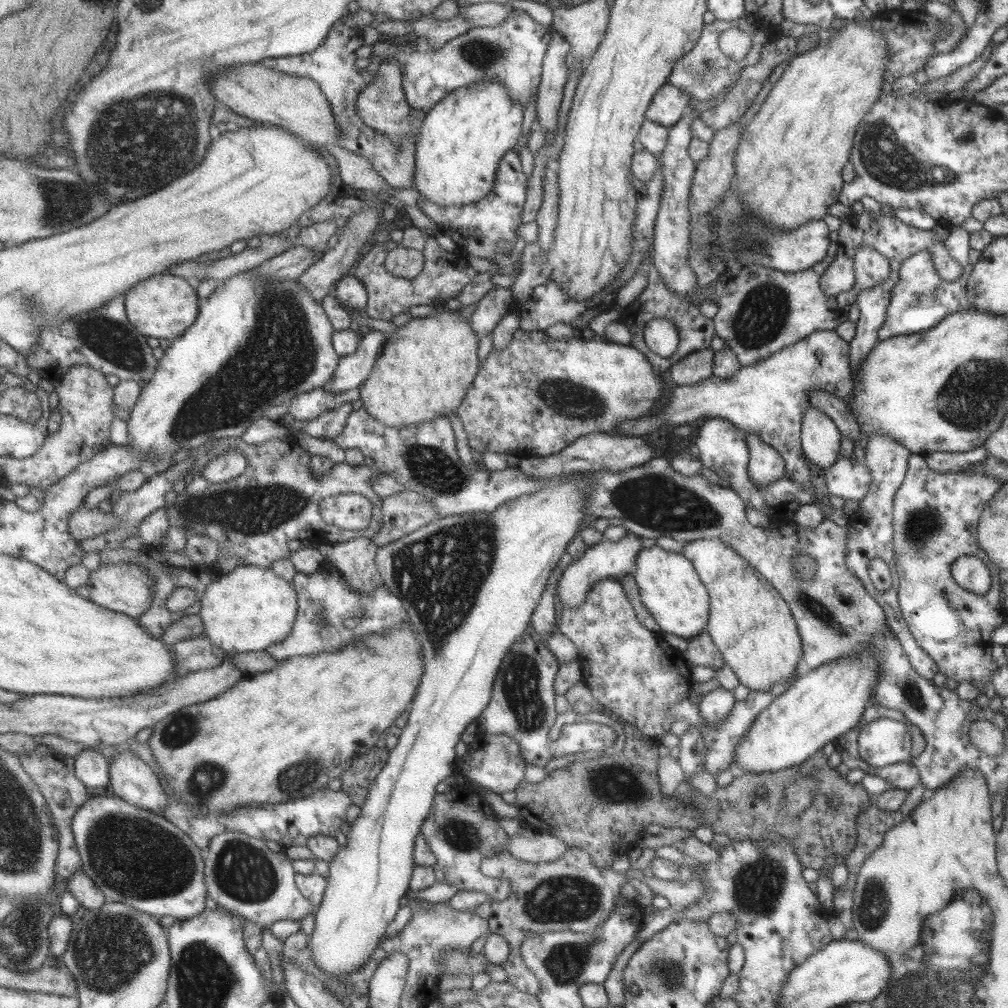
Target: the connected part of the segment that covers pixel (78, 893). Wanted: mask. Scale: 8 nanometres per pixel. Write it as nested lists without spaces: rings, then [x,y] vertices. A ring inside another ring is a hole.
[[[83,869],[76,870],[67,879],[67,890],[89,910],[99,910],[107,902],[106,894]]]

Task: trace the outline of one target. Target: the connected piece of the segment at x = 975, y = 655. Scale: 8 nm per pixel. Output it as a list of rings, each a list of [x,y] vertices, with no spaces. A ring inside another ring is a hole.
[[[911,452],[906,469],[905,478],[897,488],[892,504],[892,543],[898,574],[900,611],[917,646],[935,662],[939,674],[951,678],[956,683],[963,680],[970,682],[981,692],[985,687],[983,682],[991,682],[993,671],[998,667],[990,653],[993,642],[989,636],[995,628],[1007,621],[1007,615],[997,596],[1002,587],[1000,570],[979,548],[976,541],[976,526],[979,515],[1004,482],[1000,481],[1000,478],[984,475],[979,471],[941,474],[926,465],[923,454]],[[963,555],[978,556],[987,564],[991,576],[991,584],[988,587],[982,589],[964,587],[952,579],[950,564],[955,558]]]

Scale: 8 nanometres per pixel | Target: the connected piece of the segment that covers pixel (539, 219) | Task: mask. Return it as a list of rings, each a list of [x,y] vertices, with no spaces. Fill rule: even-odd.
[[[547,164],[544,168],[542,181],[542,201],[535,222],[539,227],[537,244],[545,254],[553,242],[553,232],[557,226],[558,213],[558,178]]]

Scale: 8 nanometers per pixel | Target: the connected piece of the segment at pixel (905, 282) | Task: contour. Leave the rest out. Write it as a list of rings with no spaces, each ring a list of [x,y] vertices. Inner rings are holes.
[[[952,227],[948,229],[948,236],[945,238],[944,244],[950,259],[960,264],[962,268],[961,277],[953,282],[943,281],[943,279],[937,277],[931,254],[926,253],[925,250],[921,250],[921,252],[917,252],[917,254],[905,259],[899,265],[897,283],[890,291],[885,322],[877,331],[878,341],[883,341],[893,336],[929,330],[947,315],[967,310],[971,306],[965,292],[965,286],[973,268],[967,261],[968,252],[971,249],[968,242],[968,233],[961,227]]]

